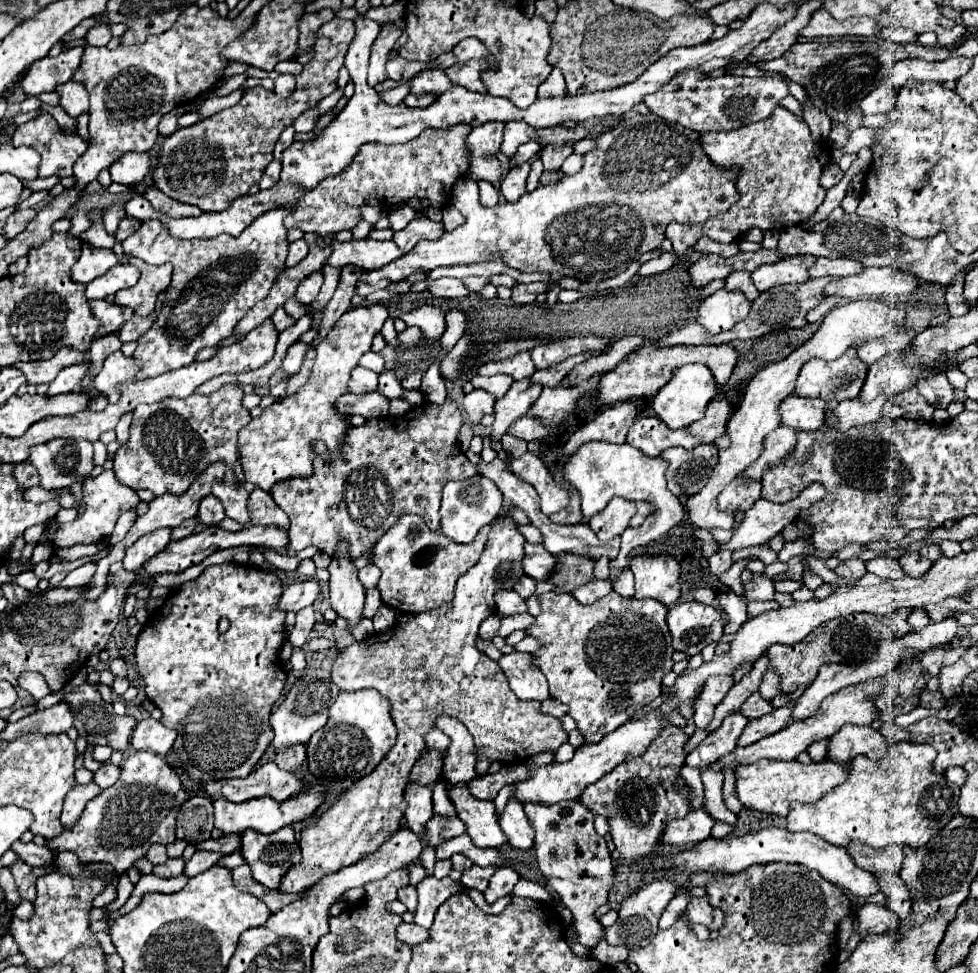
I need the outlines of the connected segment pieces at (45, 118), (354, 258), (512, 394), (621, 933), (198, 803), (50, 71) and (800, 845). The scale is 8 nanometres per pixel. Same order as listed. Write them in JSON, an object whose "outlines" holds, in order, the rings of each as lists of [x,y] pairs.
{"outlines":[[[[40,112],[34,120],[18,126],[16,134],[12,136],[12,144],[14,146],[30,146],[30,148],[34,148],[42,156],[40,178],[48,178],[48,176],[60,176],[60,178],[72,176],[74,162],[84,154],[84,150],[88,146],[78,134],[64,132],[48,112]]],[[[372,238],[350,240],[350,242],[336,240],[332,248],[334,252],[326,260],[326,264],[340,266],[340,268],[344,268],[346,264],[356,264],[356,266],[362,266],[364,270],[374,270],[404,256],[404,252],[396,246],[394,240],[390,242],[378,242]]],[[[528,380],[514,382],[506,396],[496,400],[494,404],[494,424],[490,438],[498,442],[508,432],[508,428],[532,408],[536,398],[540,396],[540,390],[542,386],[530,386]]],[[[662,878],[662,880],[654,880],[652,884],[640,888],[636,894],[632,894],[622,908],[618,910],[618,920],[614,922],[614,926],[610,926],[606,930],[606,940],[610,946],[626,946],[626,948],[644,948],[652,942],[652,938],[658,932],[658,920],[662,916],[662,912],[666,910],[668,902],[674,898],[678,890],[678,884],[674,880]]],[[[192,796],[180,806],[180,814],[176,818],[176,838],[188,844],[198,846],[206,838],[210,838],[214,830],[212,816],[212,800],[206,796]]],[[[70,48],[54,58],[46,56],[42,60],[36,60],[22,78],[24,92],[28,96],[38,96],[42,92],[52,92],[56,86],[68,82],[80,66],[82,52],[84,48]]],[[[764,828],[756,834],[746,834],[740,838],[708,838],[704,842],[700,842],[694,850],[686,850],[680,852],[676,856],[658,856],[656,858],[656,868],[666,870],[666,868],[680,868],[686,872],[694,872],[694,870],[706,870],[706,872],[716,872],[716,870],[724,870],[730,874],[742,872],[748,866],[754,864],[770,864],[770,862],[786,862],[786,864],[800,864],[806,866],[808,870],[816,870],[822,878],[840,884],[842,888],[850,890],[856,896],[870,896],[876,894],[880,890],[880,884],[876,880],[874,874],[862,870],[860,866],[856,866],[856,862],[852,860],[852,856],[848,854],[846,848],[838,848],[832,846],[828,842],[824,842],[822,838],[808,834],[808,832],[788,832],[784,828]]]]}

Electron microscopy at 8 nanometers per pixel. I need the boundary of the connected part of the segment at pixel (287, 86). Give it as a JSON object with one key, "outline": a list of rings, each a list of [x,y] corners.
{"outline":[[[282,74],[274,80],[274,94],[278,98],[288,98],[292,92],[294,92],[294,86],[296,86],[296,80],[292,74]]]}

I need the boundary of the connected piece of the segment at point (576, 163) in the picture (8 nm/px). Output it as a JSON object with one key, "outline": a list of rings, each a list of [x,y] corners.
{"outline":[[[572,154],[572,156],[568,156],[568,158],[564,160],[564,164],[562,164],[560,172],[562,172],[562,174],[566,174],[566,176],[576,174],[576,172],[582,168],[582,164],[584,164],[582,156],[580,156],[580,154]]]}

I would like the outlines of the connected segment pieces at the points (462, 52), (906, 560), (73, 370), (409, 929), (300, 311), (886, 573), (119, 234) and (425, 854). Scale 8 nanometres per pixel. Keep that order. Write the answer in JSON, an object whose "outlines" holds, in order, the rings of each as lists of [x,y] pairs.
{"outlines":[[[[466,38],[466,40],[462,40],[460,44],[454,46],[452,54],[456,56],[458,64],[462,64],[462,62],[468,62],[468,60],[486,58],[488,56],[488,50],[484,50],[484,44],[478,42],[476,38]]],[[[908,550],[908,552],[900,558],[900,564],[902,564],[904,572],[908,572],[908,574],[912,574],[912,576],[924,574],[924,572],[932,566],[932,562],[930,562],[928,558],[924,558],[924,556],[920,556],[920,552],[912,552],[912,550]]],[[[84,362],[84,364],[76,364],[76,366],[68,366],[68,368],[64,368],[58,376],[56,376],[56,380],[50,384],[50,388],[48,388],[48,396],[56,396],[56,394],[68,394],[68,392],[72,392],[74,388],[76,388],[76,382],[80,382],[80,378],[84,378],[84,374],[88,372],[88,362]]],[[[400,924],[398,926],[398,938],[402,940],[402,942],[408,942],[410,946],[414,946],[414,944],[420,944],[420,942],[424,942],[426,938],[428,938],[428,930],[424,930],[422,926],[418,926],[418,924]]],[[[294,296],[286,300],[284,308],[286,308],[286,312],[288,312],[292,318],[296,318],[296,320],[298,320],[300,316],[304,316],[304,314],[306,314],[306,306],[304,306],[304,304],[300,304]]],[[[875,558],[866,562],[867,572],[884,579],[896,580],[904,575],[898,559]]],[[[124,218],[116,230],[116,240],[118,242],[124,242],[128,236],[132,236],[136,230],[140,228],[140,222],[134,220],[134,218]]],[[[429,846],[425,847],[424,850],[422,850],[419,858],[422,862],[422,867],[425,869],[426,876],[432,876],[436,862],[435,849],[430,848]]]]}

